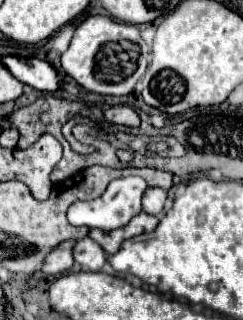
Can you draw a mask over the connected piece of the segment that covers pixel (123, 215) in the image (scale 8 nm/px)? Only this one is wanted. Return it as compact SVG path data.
M124 177L110 183L110 189L106 189L98 199L92 201L78 201L72 203L68 209L68 221L72 225L86 225L86 227L100 227L100 229L118 229L130 223L134 215L141 211L141 200L146 191L146 181L142 177Z

